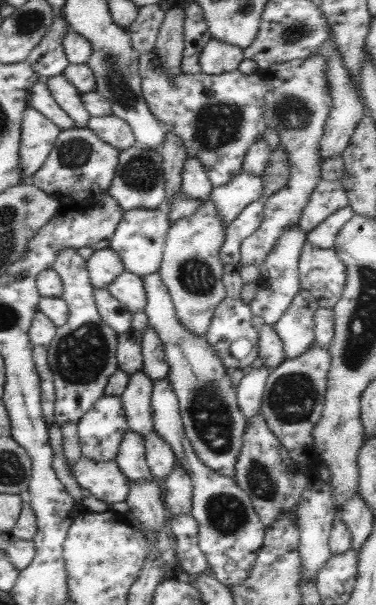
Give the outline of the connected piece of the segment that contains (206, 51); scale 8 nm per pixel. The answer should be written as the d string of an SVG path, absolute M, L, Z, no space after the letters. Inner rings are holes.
M210 39L200 54L201 72L214 75L237 70L245 58L243 51L234 45Z

